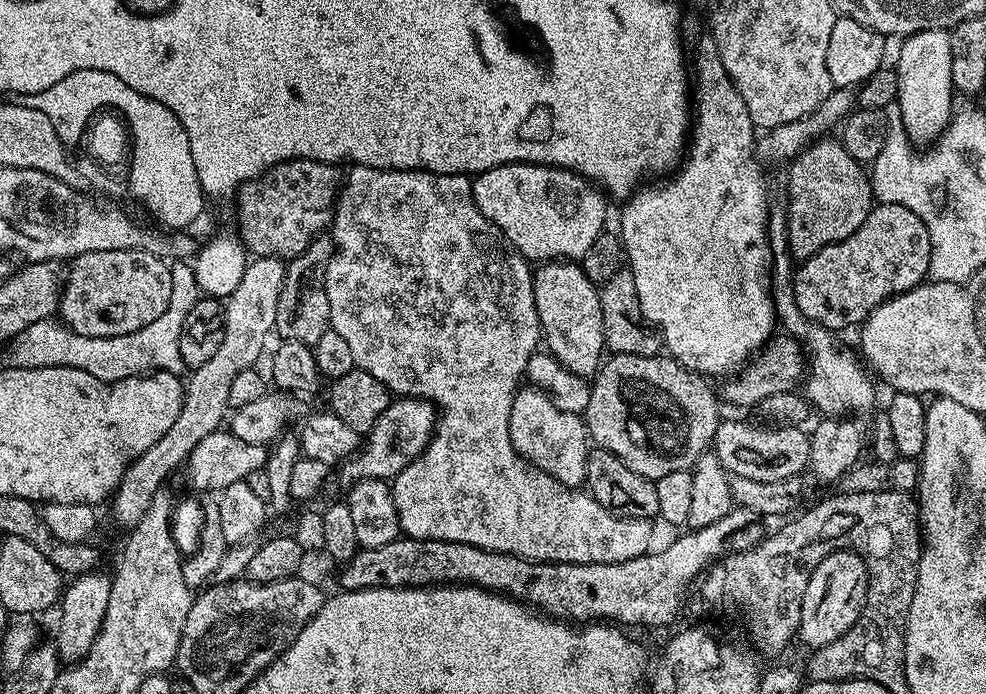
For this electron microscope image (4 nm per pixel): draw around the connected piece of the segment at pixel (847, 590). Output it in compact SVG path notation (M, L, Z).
M851 549L832 551L818 562L814 574L810 574L810 582L806 582L806 594L802 594L802 614L800 615L800 630L798 633L799 643L804 643L808 650L815 650L834 642L834 638L842 638L854 622L862 614L866 606L866 594L868 593L868 571L865 562L856 552Z

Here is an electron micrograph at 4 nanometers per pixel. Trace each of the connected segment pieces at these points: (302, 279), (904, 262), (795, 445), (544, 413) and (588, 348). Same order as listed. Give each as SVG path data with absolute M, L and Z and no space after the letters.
M324 234L316 237L294 259L287 261L282 282L282 294L278 294L278 314L275 335L281 341L293 340L315 346L322 334L330 331L330 298L326 298L324 275L330 258L336 252L334 242Z
M877 203L866 222L862 222L862 226L858 226L850 238L818 250L818 254L795 269L792 277L794 302L798 302L798 308L807 320L813 320L824 328L841 330L847 324L863 325L868 315L884 301L925 283L931 253L930 230L926 230L926 222L922 222L914 210L901 204Z
M721 419L714 451L731 475L754 478L754 482L778 482L799 476L809 467L810 436L800 426L773 426L768 422L751 424L748 420Z
M524 386L512 400L510 442L516 451L541 472L551 474L567 488L580 488L586 481L586 462L590 451L588 425L577 413L562 410L547 392Z
M550 260L541 263L533 271L532 289L540 330L546 341L546 351L558 358L558 362L562 362L562 366L566 366L570 374L585 378L595 377L600 371L602 357L606 352L602 306L597 285L586 276L579 263L571 260Z

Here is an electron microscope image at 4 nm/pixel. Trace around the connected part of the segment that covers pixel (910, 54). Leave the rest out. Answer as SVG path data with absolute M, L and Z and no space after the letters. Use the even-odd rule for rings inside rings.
M943 28L922 30L913 36L903 37L900 53L896 56L894 67L900 80L896 103L900 106L900 117L904 130L913 141L935 141L936 137L948 127L954 116L952 108L952 75L950 74L950 35Z

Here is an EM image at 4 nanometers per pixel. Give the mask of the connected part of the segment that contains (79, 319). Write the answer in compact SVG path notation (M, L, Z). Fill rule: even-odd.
M94 250L67 265L58 316L69 328L90 338L125 336L162 318L171 289L172 270L161 257L130 250Z

